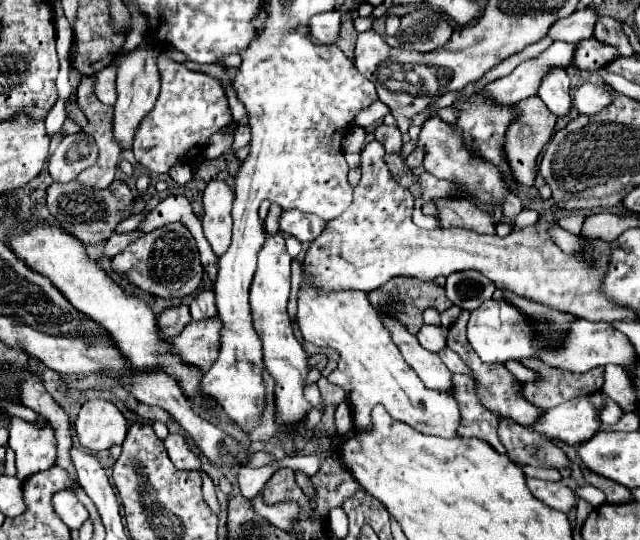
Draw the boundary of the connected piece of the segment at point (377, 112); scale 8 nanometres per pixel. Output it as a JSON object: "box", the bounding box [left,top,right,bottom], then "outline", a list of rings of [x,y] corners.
{"box":[357,101,391,127],"outline":[[[375,101],[371,107],[363,109],[363,113],[359,113],[357,125],[369,127],[369,125],[373,125],[373,123],[379,123],[387,113],[391,113],[391,109],[387,109],[387,105],[383,105],[381,101]]]}

